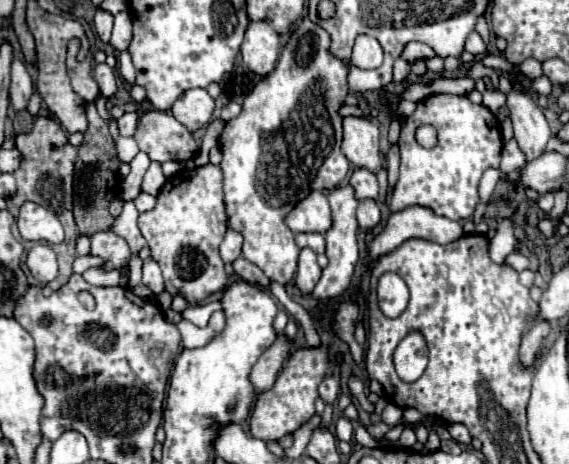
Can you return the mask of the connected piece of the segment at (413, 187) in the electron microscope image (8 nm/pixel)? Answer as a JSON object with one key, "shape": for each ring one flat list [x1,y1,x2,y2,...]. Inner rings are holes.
{"shape":[[432,94,416,104,416,110,406,118,400,132,400,178,392,192,390,212,400,212,410,206,424,206,430,208,438,216,446,216,450,220,470,220,474,206,478,202,478,182,486,168,500,166,500,152,502,152,502,136,500,124,496,116,486,108,478,106,468,100,466,94],[420,126,434,126,438,132,438,142,434,148,422,148,416,142,416,130]]}

